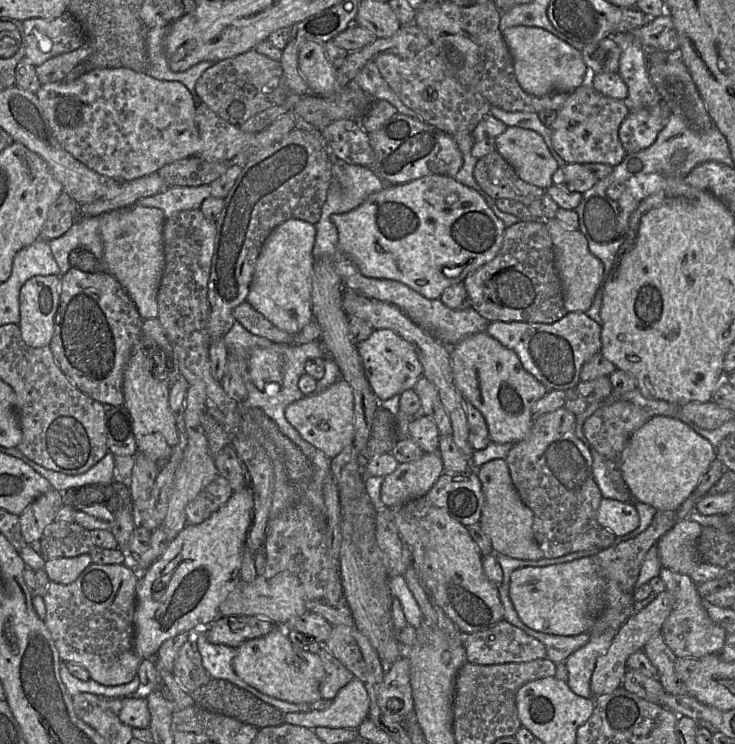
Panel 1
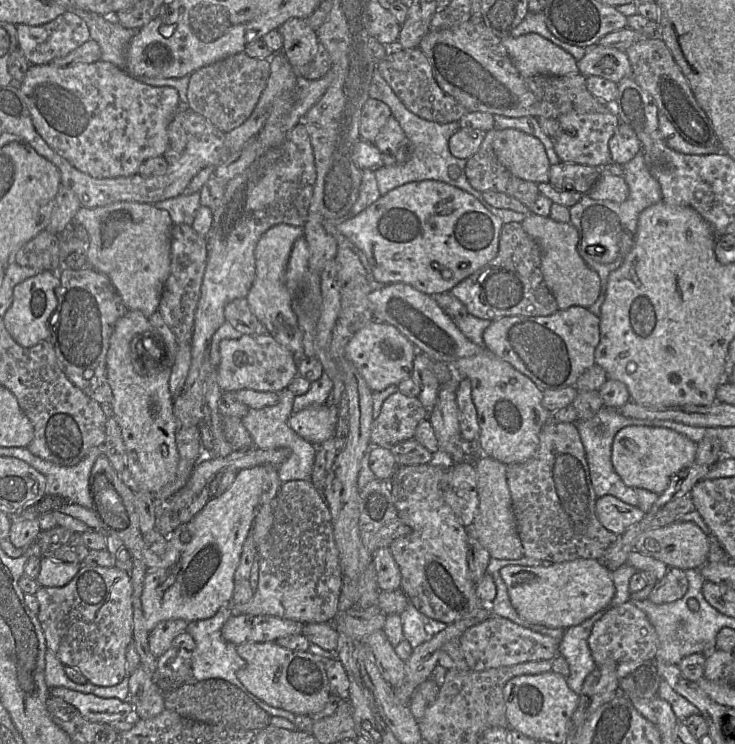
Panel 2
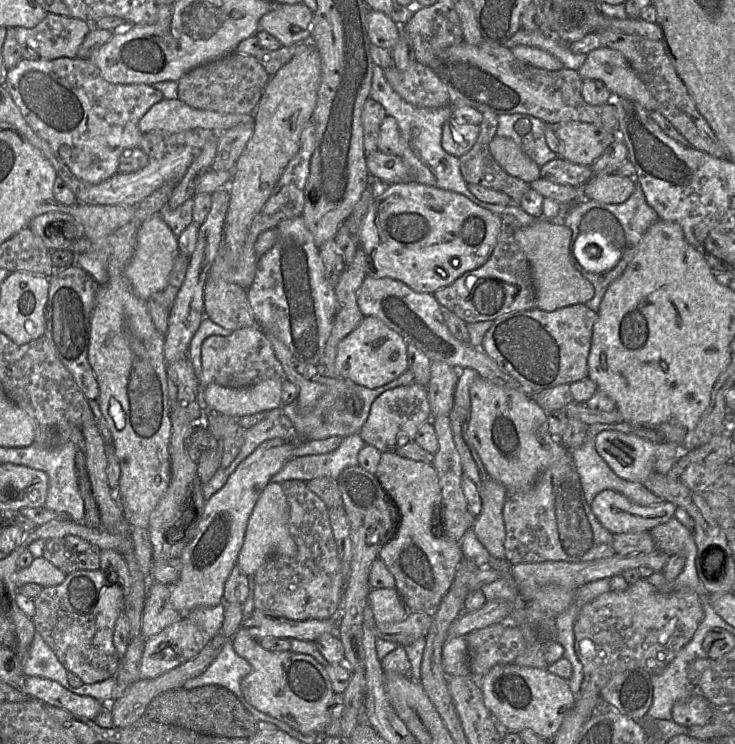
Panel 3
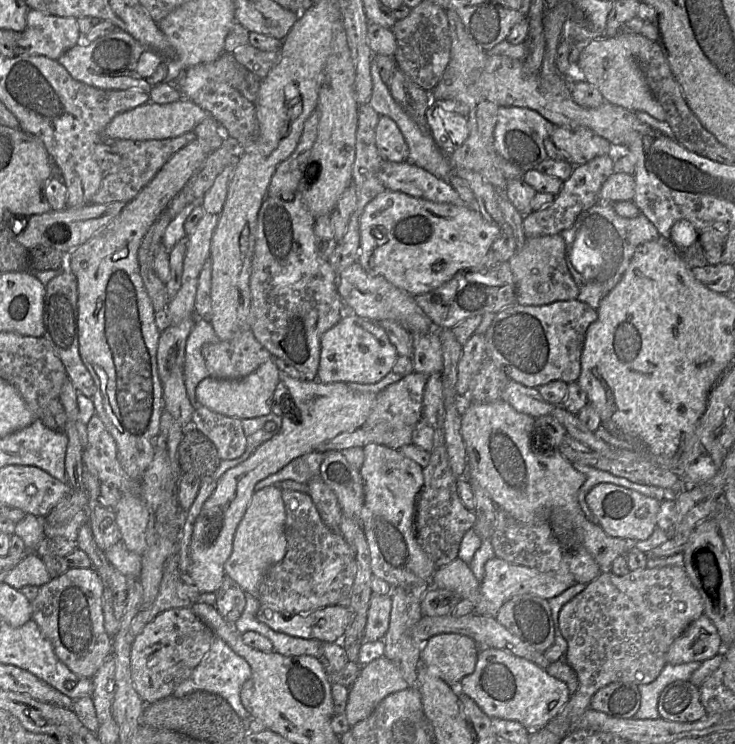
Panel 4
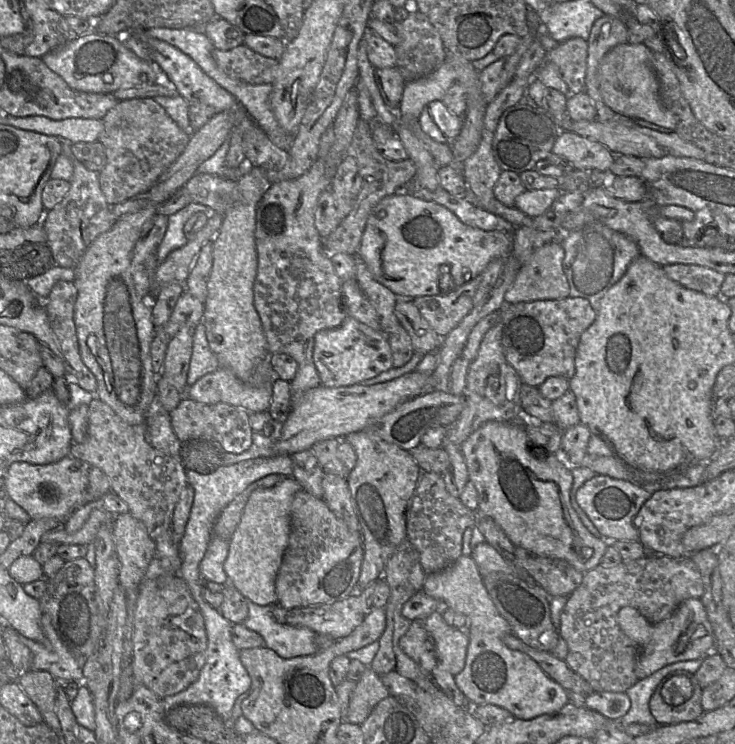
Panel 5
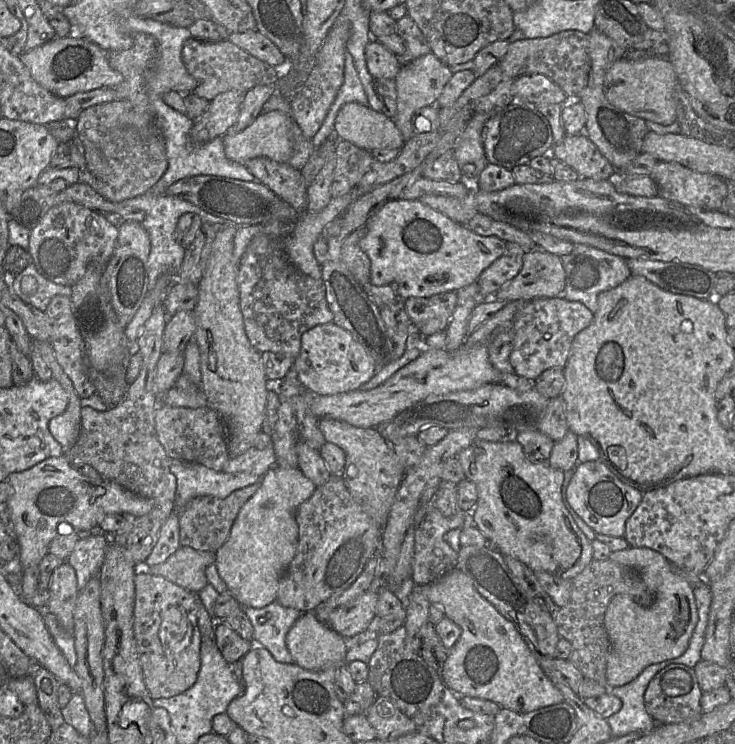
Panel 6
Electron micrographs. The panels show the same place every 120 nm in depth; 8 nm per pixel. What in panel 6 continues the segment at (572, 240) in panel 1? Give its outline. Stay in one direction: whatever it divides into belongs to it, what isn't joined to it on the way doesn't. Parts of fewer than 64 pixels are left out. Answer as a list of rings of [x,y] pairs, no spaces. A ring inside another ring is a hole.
[[[540,248],[525,253],[523,266],[495,295],[504,301],[531,301],[562,296],[566,274],[562,258]]]

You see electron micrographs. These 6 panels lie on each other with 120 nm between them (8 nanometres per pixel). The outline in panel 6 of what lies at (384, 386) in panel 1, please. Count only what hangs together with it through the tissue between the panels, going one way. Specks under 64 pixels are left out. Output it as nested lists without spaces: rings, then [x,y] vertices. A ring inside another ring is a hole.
[[[334,322],[317,325],[303,333],[301,349],[294,359],[300,383],[312,395],[335,395],[360,389],[376,374],[373,359],[352,335]]]

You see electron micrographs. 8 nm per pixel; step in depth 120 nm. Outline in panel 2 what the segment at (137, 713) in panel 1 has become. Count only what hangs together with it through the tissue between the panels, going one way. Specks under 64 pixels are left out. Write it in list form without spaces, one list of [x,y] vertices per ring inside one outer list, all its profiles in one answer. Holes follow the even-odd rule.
[[[65,687],[49,688],[49,695],[73,705],[81,715],[96,723],[114,723],[134,718],[134,707],[129,701],[102,698]]]

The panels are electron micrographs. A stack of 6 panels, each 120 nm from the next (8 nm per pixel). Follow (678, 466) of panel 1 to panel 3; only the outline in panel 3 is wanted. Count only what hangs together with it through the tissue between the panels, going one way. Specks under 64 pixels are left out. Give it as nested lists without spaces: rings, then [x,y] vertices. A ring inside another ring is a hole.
[[[606,430],[597,434],[595,447],[617,476],[638,483],[642,483],[652,473],[668,474],[682,452],[681,447],[677,445],[667,442],[655,443],[636,434],[618,430]]]

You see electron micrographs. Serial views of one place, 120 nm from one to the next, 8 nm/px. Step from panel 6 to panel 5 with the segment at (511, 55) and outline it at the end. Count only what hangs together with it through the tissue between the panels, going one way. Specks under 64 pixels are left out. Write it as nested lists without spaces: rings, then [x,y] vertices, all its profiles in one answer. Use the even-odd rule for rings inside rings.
[[[580,37],[559,43],[546,53],[545,61],[554,63],[567,84],[570,94],[585,91],[588,42]]]

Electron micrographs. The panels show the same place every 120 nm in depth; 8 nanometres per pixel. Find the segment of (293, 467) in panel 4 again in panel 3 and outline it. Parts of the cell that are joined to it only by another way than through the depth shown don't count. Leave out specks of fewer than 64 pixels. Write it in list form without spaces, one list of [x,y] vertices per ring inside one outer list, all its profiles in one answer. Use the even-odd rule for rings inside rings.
[[[358,433],[351,434],[342,440],[337,449],[329,453],[292,458],[271,478],[271,482],[280,484],[288,480],[308,482],[321,477],[337,480],[344,469],[358,465],[358,453],[365,445]]]

